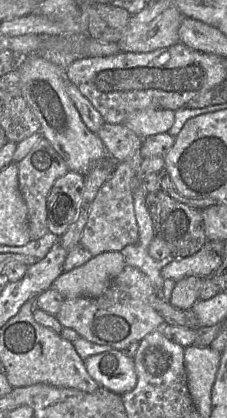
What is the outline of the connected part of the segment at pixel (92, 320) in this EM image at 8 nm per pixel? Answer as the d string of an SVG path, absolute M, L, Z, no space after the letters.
M126 265L101 296L64 299L55 317L64 327L75 330L81 338L123 351L133 342L140 342L146 335L167 325L149 303L152 294L155 290L148 277L138 268Z

